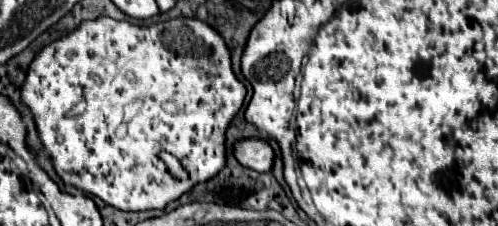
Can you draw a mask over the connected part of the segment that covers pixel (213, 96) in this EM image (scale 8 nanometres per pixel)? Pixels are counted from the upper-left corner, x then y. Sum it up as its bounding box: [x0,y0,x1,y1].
[21,16,245,210]

